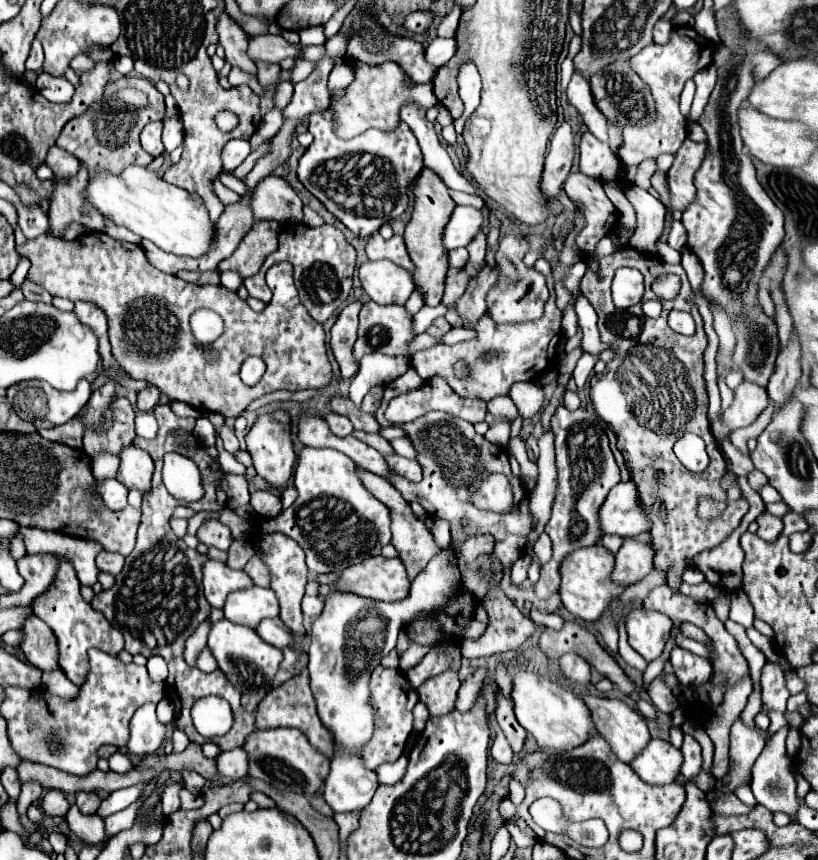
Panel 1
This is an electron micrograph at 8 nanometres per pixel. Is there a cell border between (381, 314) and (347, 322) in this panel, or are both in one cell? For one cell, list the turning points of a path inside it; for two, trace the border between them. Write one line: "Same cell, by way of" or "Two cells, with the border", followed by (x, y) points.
Two cells, with the border (359, 364), (355, 360), (355, 357), (353, 356), (353, 346), (357, 339), (357, 330), (359, 327), (359, 314), (363, 305)

